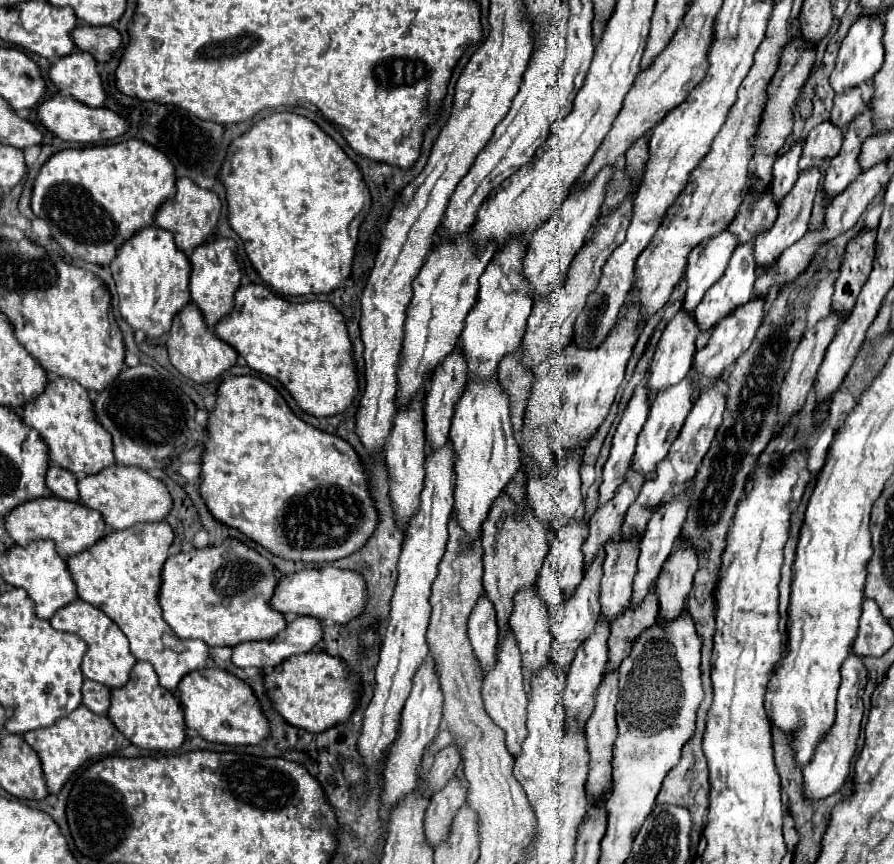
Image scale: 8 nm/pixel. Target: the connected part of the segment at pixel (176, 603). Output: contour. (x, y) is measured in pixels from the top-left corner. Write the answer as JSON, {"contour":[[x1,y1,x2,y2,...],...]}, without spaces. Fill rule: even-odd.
{"contour":[[229,537,219,547,171,555,163,567,163,595,159,595,159,601,163,617,179,639,201,639,209,647,235,647,243,641,271,639,287,627,285,615,271,607,277,585,277,567,253,547]]}

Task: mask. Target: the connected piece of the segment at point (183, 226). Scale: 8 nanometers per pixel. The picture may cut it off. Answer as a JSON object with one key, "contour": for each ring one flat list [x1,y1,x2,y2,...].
{"contour":[[181,177,181,179,177,179,177,195,175,195,175,199,163,203,163,207,157,211,155,223,157,223,157,227,171,231,175,235,177,247,183,249,187,255,191,255,199,245,203,245,207,241,207,237,215,235,219,215,221,215,221,199,219,199,219,195,215,191,201,189,199,185,195,185,187,177]]}

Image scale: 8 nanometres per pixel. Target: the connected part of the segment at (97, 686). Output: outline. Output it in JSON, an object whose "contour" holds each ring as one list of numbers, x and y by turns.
{"contour":[[85,679,83,705,89,707,97,715,107,715,107,711,111,707,111,689,101,683,91,683,91,679]]}

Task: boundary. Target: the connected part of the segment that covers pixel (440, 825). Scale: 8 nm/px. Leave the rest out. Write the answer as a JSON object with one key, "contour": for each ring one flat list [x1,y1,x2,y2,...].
{"contour":[[453,777,441,791,437,791,431,797,431,805,427,807,425,815,425,831,427,841,431,845,441,843,449,835,449,825,459,811,459,807,465,805,467,799,467,787,463,787,459,777]]}

